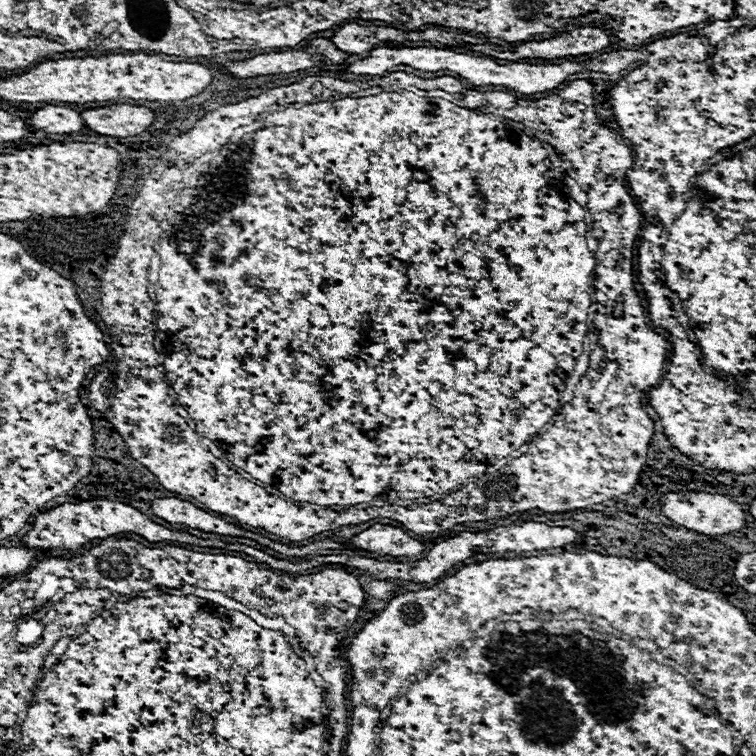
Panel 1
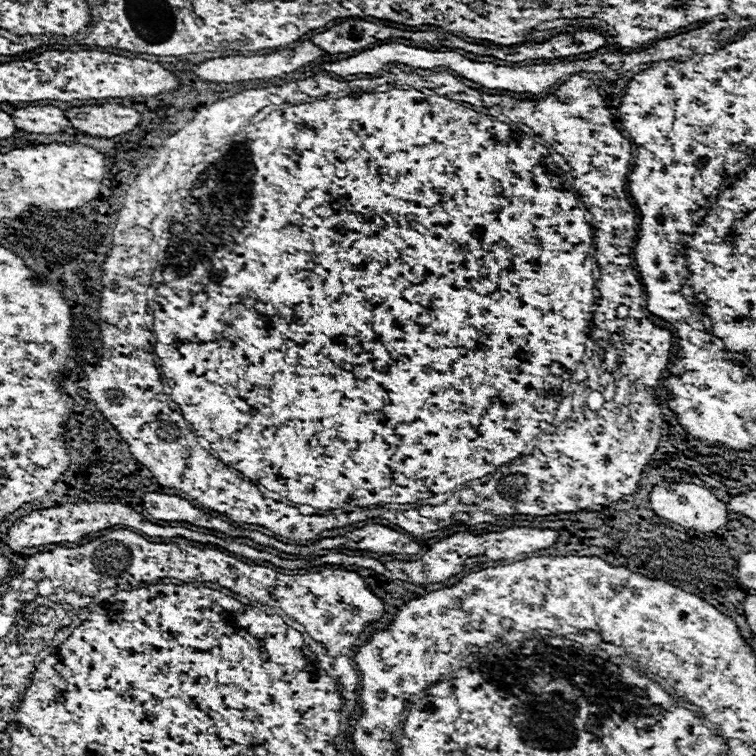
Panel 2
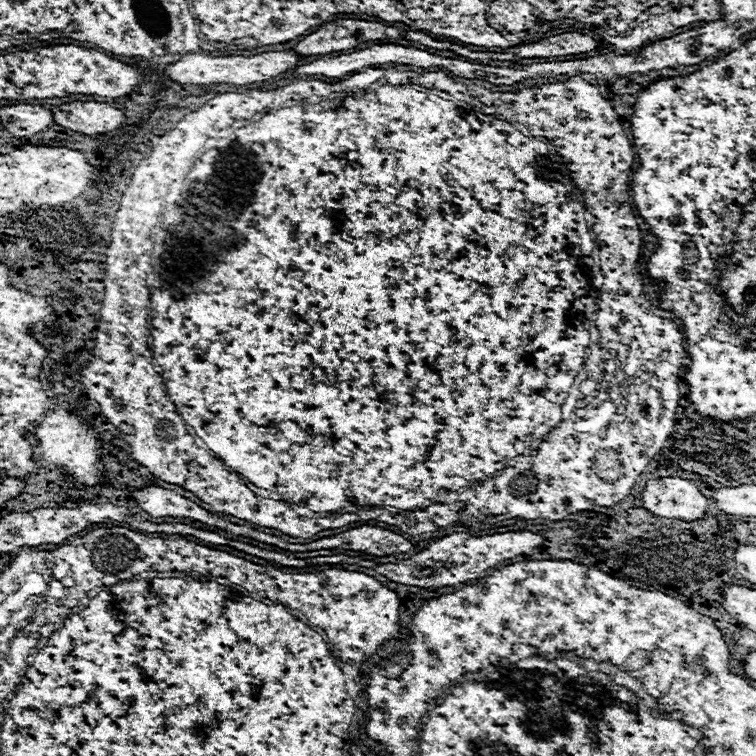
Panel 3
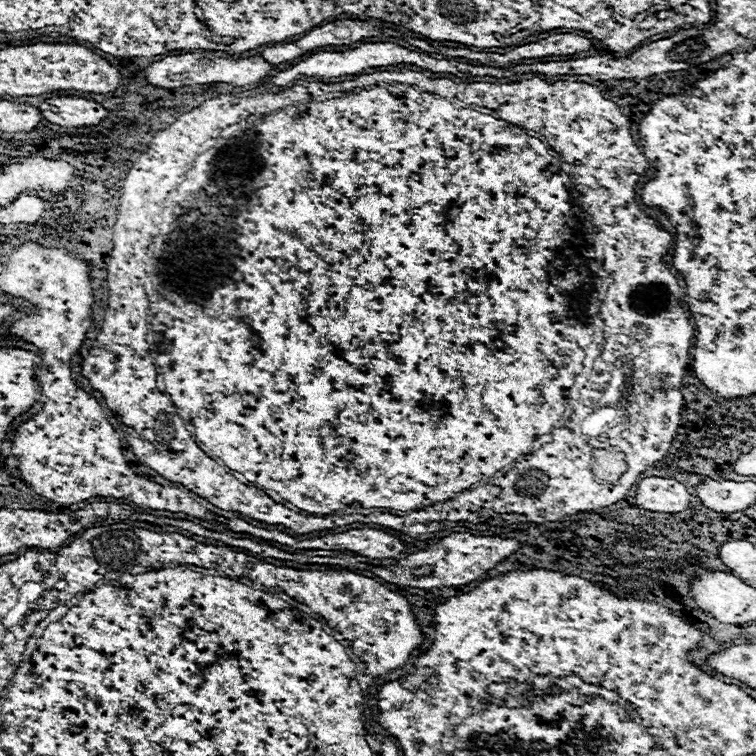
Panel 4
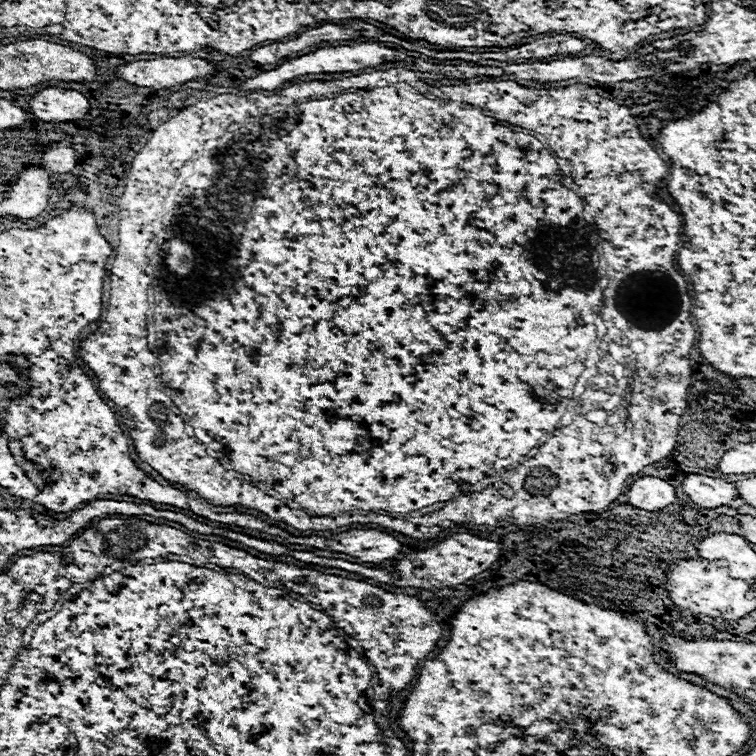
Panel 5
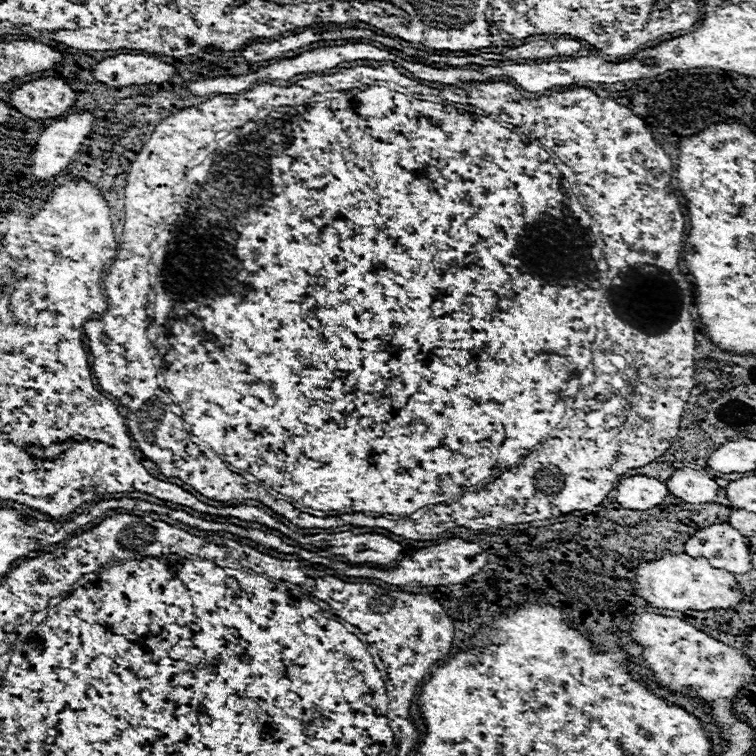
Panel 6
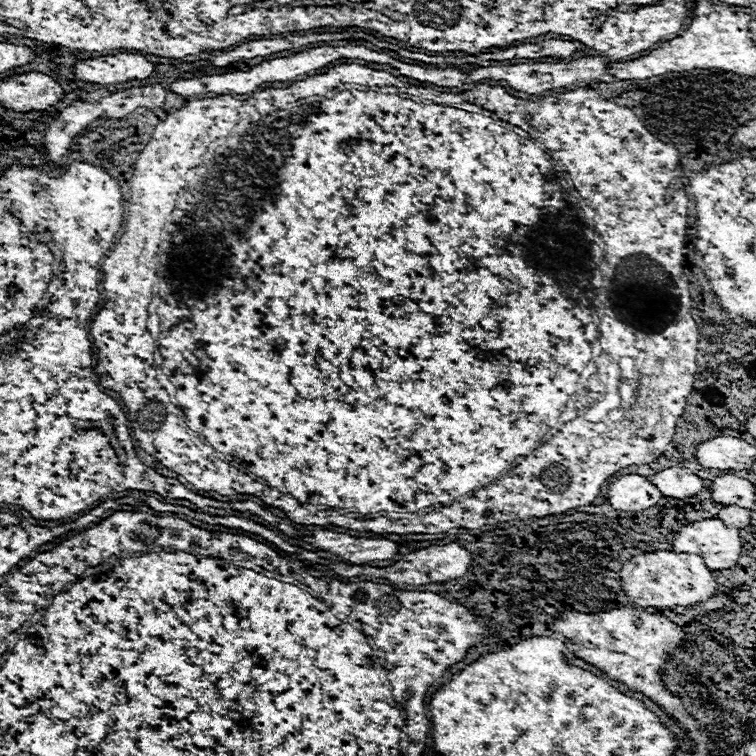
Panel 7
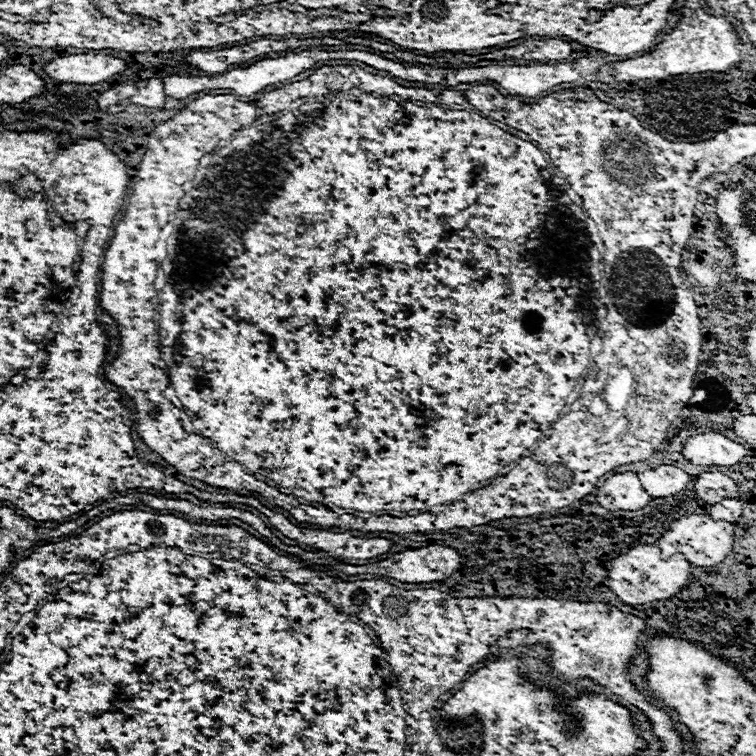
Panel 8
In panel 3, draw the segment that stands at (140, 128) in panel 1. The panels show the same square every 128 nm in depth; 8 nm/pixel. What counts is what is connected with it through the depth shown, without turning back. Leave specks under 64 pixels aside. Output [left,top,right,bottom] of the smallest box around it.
[50,102,126,136]

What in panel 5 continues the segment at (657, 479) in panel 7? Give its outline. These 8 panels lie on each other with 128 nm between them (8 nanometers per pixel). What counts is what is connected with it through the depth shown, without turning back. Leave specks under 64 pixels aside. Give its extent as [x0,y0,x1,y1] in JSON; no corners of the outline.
[682,474,738,508]

